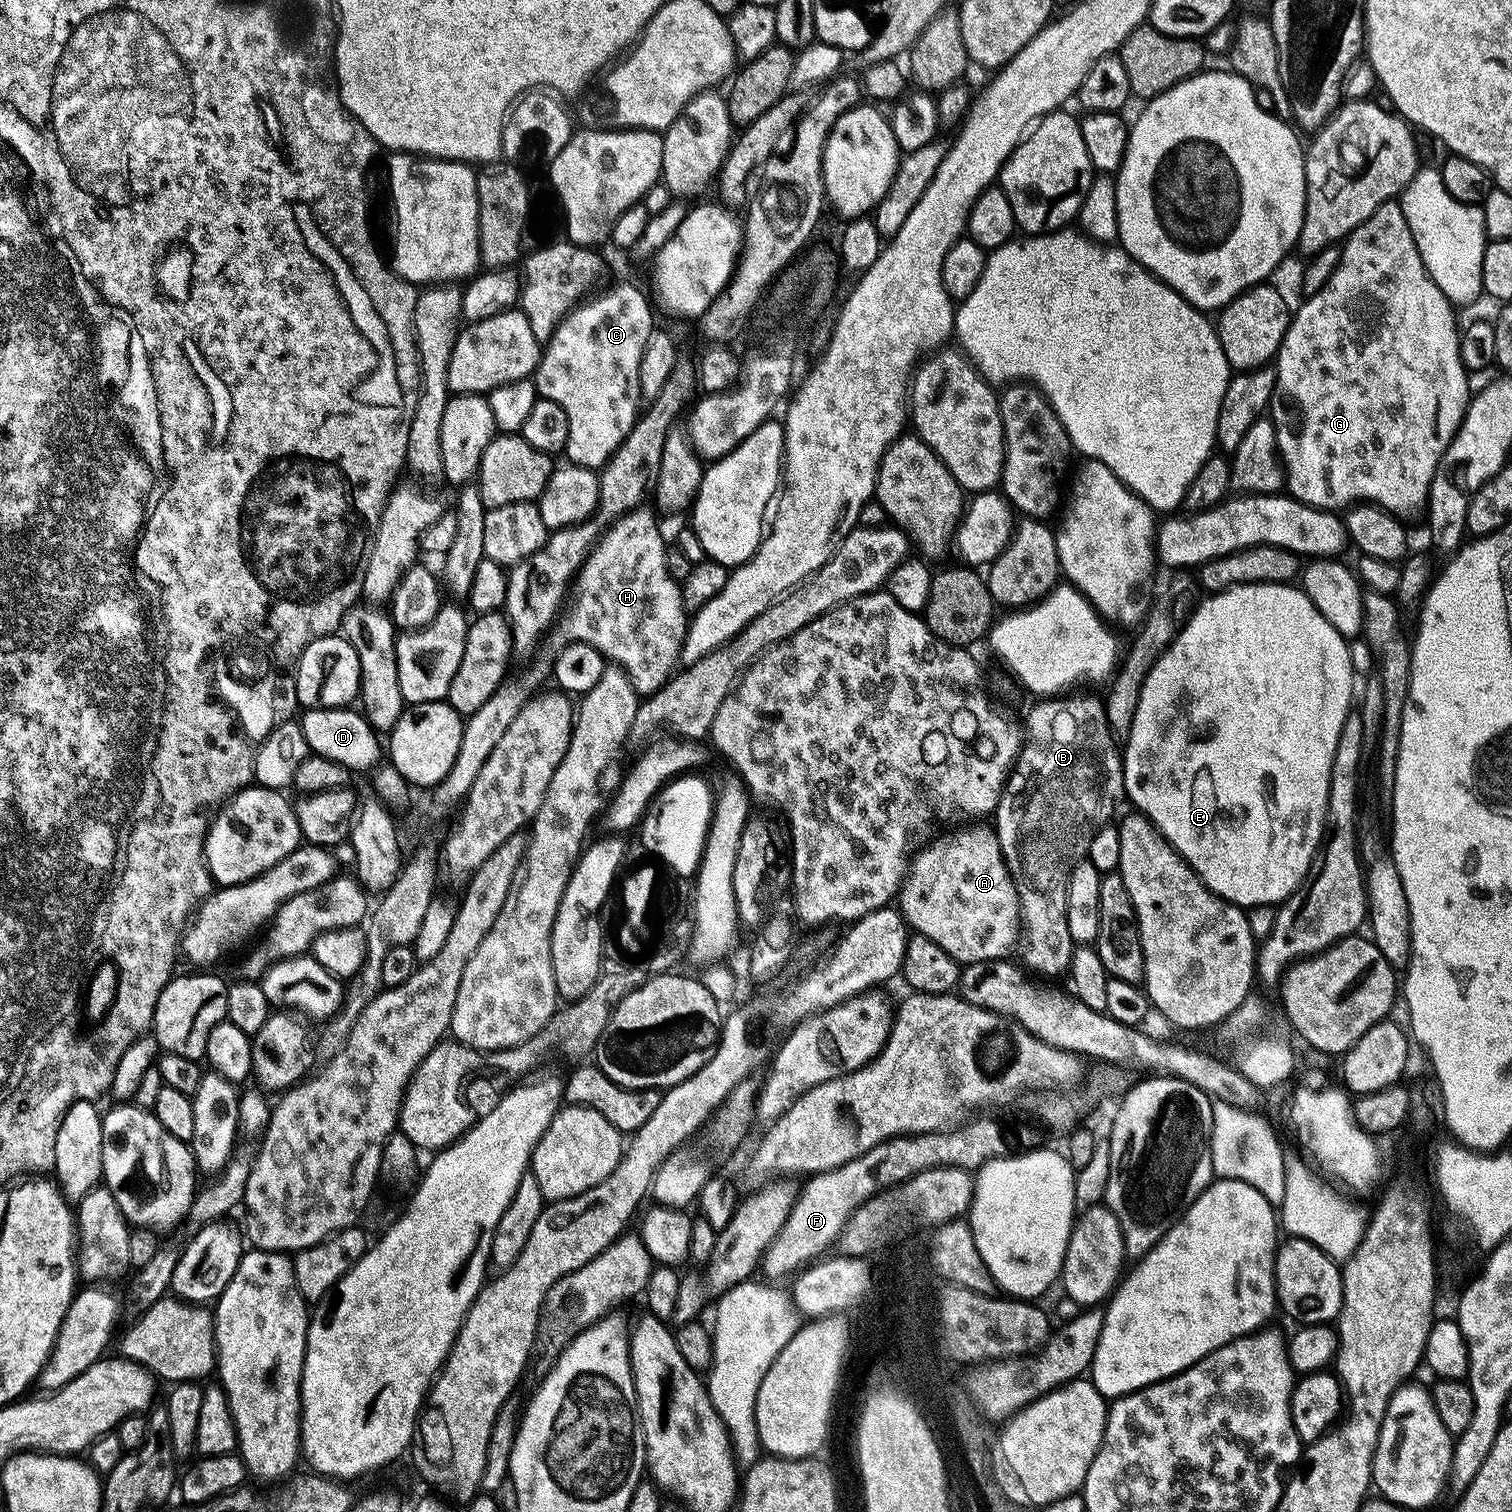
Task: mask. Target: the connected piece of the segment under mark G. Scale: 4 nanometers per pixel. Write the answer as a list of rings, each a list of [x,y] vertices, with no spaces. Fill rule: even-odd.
[[[1399,203],[1382,206],[1374,214],[1374,218],[1370,218],[1370,222],[1354,230],[1354,234],[1343,245],[1342,262],[1338,270],[1334,270],[1334,278],[1330,278],[1330,282],[1326,282],[1326,286],[1316,296],[1309,296],[1303,302],[1305,304],[1300,309],[1295,309],[1292,325],[1289,326],[1280,354],[1274,361],[1276,395],[1272,398],[1270,409],[1270,419],[1276,428],[1280,458],[1286,473],[1287,495],[1311,508],[1320,508],[1323,512],[1347,510],[1357,504],[1374,504],[1401,518],[1416,516],[1419,512],[1421,515],[1429,501],[1435,472],[1447,448],[1463,426],[1470,401],[1470,373],[1464,368],[1460,357],[1462,332],[1459,327],[1456,329],[1457,309],[1446,298],[1446,294],[1442,294],[1434,278],[1430,278],[1422,262],[1418,242],[1414,234],[1410,234],[1410,222],[1406,222],[1406,214]]]

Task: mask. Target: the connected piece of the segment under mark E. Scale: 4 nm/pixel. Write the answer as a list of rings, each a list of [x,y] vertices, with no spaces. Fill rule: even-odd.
[[[1247,584],[1232,588],[1229,592],[1217,592],[1208,601],[1201,603],[1184,625],[1168,653],[1157,662],[1146,678],[1142,698],[1134,718],[1132,733],[1124,757],[1124,790],[1127,799],[1137,813],[1145,816],[1156,829],[1174,846],[1177,854],[1192,865],[1198,878],[1209,890],[1223,900],[1231,900],[1245,910],[1279,906],[1299,890],[1320,843],[1328,821],[1330,806],[1330,782],[1334,770],[1334,758],[1338,750],[1338,738],[1342,738],[1342,726],[1346,726],[1352,708],[1352,687],[1356,676],[1352,673],[1352,652],[1345,640],[1310,602],[1307,594],[1296,586],[1286,584]]]

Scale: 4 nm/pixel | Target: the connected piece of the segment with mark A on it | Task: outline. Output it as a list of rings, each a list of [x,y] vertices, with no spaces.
[[[968,826],[965,832],[957,836],[944,836],[933,842],[929,848],[915,853],[904,886],[898,897],[898,908],[903,913],[909,929],[913,933],[938,942],[950,958],[957,960],[961,966],[1002,960],[1017,951],[1022,939],[1022,921],[1020,918],[1020,899],[1016,883],[1004,860],[1002,846],[996,837],[995,827]]]

